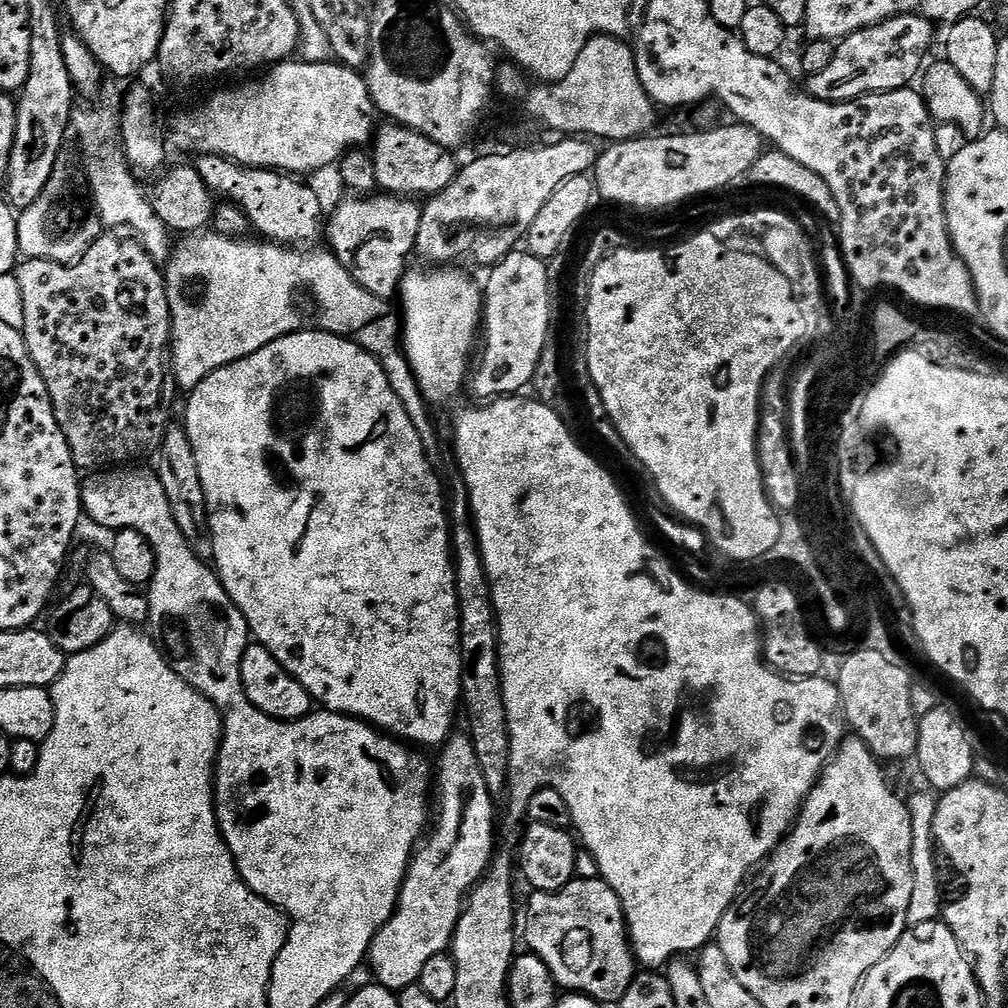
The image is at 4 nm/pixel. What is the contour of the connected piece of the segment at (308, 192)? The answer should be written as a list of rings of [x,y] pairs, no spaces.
[[[200,154],[195,157],[194,166],[198,174],[206,182],[208,191],[225,201],[237,204],[248,216],[248,223],[253,229],[261,232],[259,235],[265,241],[275,242],[285,246],[304,246],[307,240],[312,240],[316,235],[321,235],[322,225],[326,220],[326,208],[320,205],[320,196],[308,184],[303,184],[303,179],[293,178],[279,170],[270,168],[246,168],[234,160],[228,160],[218,154]]]

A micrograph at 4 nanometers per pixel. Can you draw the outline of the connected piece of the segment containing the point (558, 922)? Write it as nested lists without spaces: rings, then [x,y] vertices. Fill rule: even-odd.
[[[574,878],[568,885],[562,890],[557,892],[537,892],[531,893],[532,897],[528,900],[528,917],[523,917],[522,920],[522,940],[528,943],[527,951],[533,956],[542,958],[542,962],[546,962],[546,966],[550,970],[550,974],[556,980],[557,985],[561,989],[567,990],[569,993],[584,993],[587,996],[592,997],[599,1002],[606,1002],[606,1000],[612,1000],[612,1002],[619,1002],[622,998],[622,994],[626,994],[626,990],[630,986],[630,982],[638,971],[638,961],[632,954],[632,941],[628,939],[628,920],[624,916],[624,907],[622,902],[618,898],[618,894],[614,894],[614,890],[611,886],[602,879],[595,880],[582,880]]]

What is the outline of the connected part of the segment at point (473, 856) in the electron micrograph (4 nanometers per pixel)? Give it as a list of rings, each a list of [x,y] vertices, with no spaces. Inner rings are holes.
[[[453,731],[448,741],[439,749],[438,755],[440,757],[434,760],[434,823],[408,863],[408,873],[400,888],[396,912],[378,930],[372,945],[368,947],[366,957],[367,963],[372,963],[375,983],[397,994],[419,981],[422,966],[426,966],[428,959],[434,958],[434,954],[451,949],[452,935],[460,921],[460,914],[464,911],[468,894],[488,871],[497,847],[498,816],[496,820],[496,808],[492,805],[495,804],[494,798],[488,793],[486,778],[482,778],[482,766],[478,766],[478,757],[474,754],[474,742],[467,731]]]

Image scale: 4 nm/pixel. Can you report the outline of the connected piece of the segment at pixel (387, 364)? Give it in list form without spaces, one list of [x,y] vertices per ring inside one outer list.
[[[389,314],[378,318],[375,322],[370,322],[370,324],[356,332],[354,339],[360,348],[366,350],[382,366],[387,381],[390,382],[391,390],[398,396],[403,410],[409,415],[410,422],[413,423],[414,430],[417,431],[418,438],[421,439],[426,462],[429,462],[432,468],[438,470],[442,468],[441,465],[444,462],[440,438],[435,426],[432,424],[427,401],[417,385],[416,376],[412,372],[411,366],[409,366],[408,359],[404,356],[402,326],[399,317],[394,316],[394,314]]]

